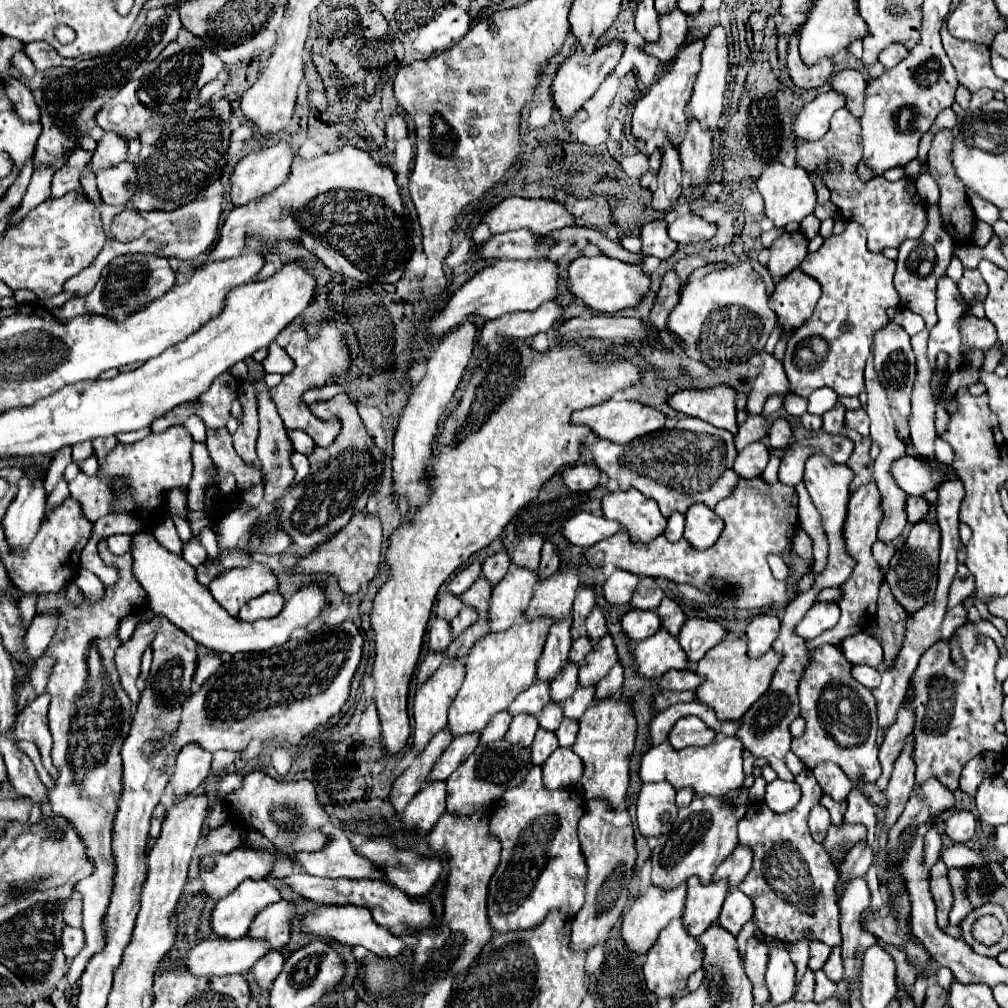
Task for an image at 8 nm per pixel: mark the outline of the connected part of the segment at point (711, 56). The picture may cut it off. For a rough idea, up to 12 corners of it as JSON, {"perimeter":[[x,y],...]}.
{"perimeter":[[705,45],[689,121],[715,133],[721,117],[727,47]]}

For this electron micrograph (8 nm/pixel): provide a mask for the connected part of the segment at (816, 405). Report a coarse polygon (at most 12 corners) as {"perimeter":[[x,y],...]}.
{"perimeter":[[831,387],[809,395],[809,413],[823,415],[837,405]]}

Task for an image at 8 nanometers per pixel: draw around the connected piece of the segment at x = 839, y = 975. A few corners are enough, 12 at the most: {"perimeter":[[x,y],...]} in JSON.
{"perimeter":[[833,947],[825,975],[839,983],[843,979],[841,947]]}

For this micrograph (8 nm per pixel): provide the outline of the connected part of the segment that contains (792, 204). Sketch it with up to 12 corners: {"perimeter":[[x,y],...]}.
{"perimeter":[[769,163],[757,179],[775,227],[817,207],[803,167]]}

